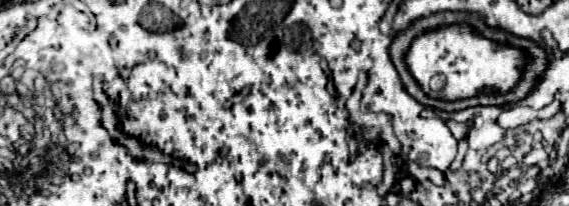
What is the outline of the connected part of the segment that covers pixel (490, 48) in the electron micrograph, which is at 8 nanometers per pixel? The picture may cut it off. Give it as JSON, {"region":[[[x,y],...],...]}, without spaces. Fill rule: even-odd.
{"region":[[[453,24],[439,28],[435,32],[427,32],[413,40],[405,62],[415,76],[415,80],[421,84],[421,88],[431,98],[445,98],[445,100],[457,100],[457,98],[471,98],[483,90],[487,92],[507,92],[511,90],[521,76],[521,66],[529,60],[529,56],[517,48],[499,46],[487,38],[481,38],[469,28],[467,24]],[[435,74],[445,76],[445,86],[439,92],[429,90],[429,80]]]}

